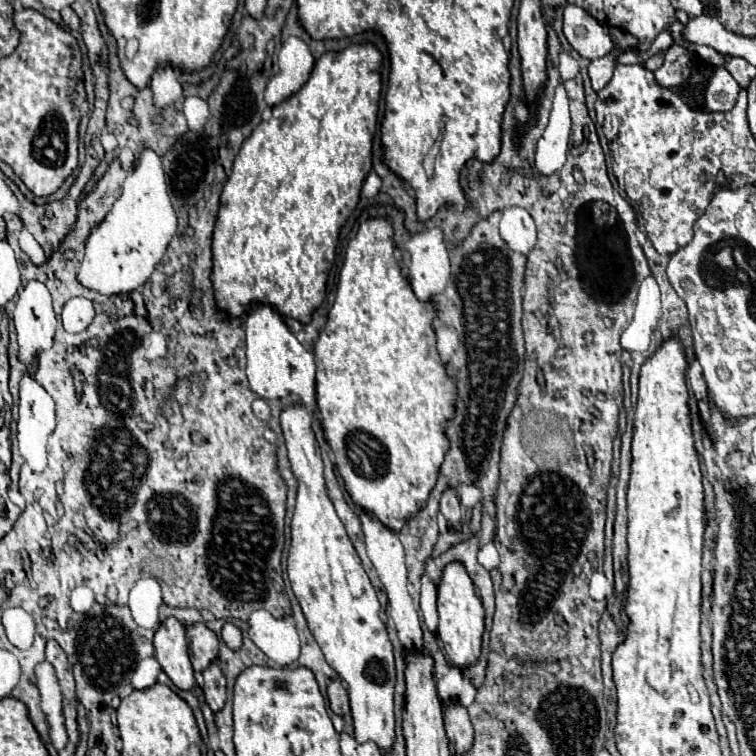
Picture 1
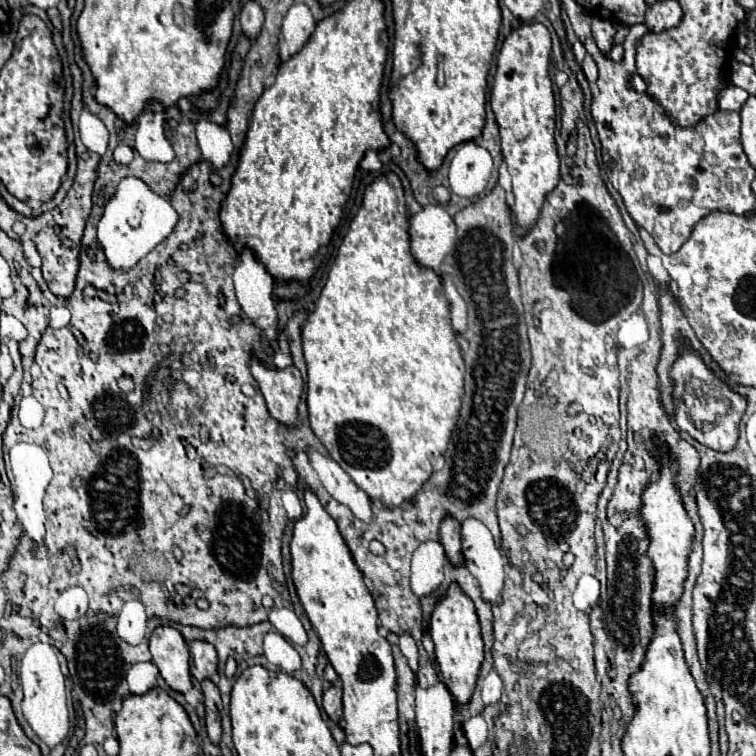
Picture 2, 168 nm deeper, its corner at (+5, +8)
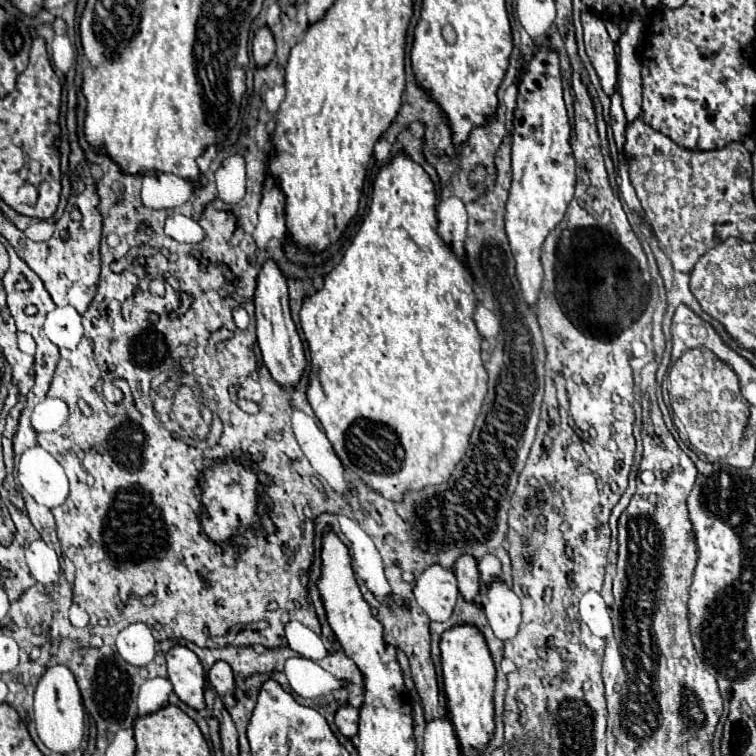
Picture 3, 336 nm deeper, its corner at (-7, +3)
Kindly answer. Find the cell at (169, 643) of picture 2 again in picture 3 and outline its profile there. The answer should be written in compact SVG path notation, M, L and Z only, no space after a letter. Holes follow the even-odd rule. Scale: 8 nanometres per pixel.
M174 645L166 653L166 663L168 679L180 701L196 711L204 709L204 667L198 655L184 645Z

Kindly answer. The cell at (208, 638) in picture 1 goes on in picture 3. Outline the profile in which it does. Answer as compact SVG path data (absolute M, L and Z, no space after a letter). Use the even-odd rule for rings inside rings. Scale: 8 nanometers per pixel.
M216 661L212 665L212 669L208 671L208 679L220 697L234 691L234 675L232 675L232 669L228 667L228 663L224 663L224 661Z

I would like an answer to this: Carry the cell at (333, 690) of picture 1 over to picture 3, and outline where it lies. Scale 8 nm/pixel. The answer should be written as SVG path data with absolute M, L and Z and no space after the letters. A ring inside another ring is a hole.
M342 705L336 711L336 727L342 735L354 737L358 731L358 709L352 705Z

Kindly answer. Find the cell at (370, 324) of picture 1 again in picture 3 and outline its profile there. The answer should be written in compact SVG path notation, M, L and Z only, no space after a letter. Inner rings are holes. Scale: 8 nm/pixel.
M404 153L396 155L388 165L380 169L380 173L374 179L374 197L370 203L370 211L356 233L354 241L350 243L348 251L344 253L338 267L334 267L332 273L324 277L324 287L316 291L312 297L304 299L304 305L300 309L300 325L304 331L304 337L308 341L310 349L310 361L312 361L312 373L310 373L310 385L308 385L308 401L314 409L314 415L322 423L322 429L326 437L330 439L336 455L344 463L348 471L358 475L368 487L372 487L376 493L390 501L402 501L406 493L420 491L428 485L438 485L450 479L456 463L464 457L470 433L474 429L474 421L480 413L486 389L488 389L488 375L480 359L480 333L474 325L474 309L476 309L476 295L472 291L472 277L464 271L462 261L454 255L450 247L444 245L444 241L436 233L436 193L432 179L426 175L426 171L408 159Z

